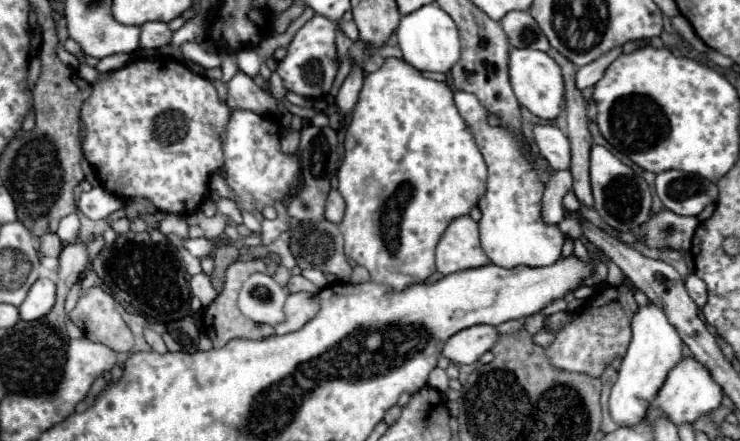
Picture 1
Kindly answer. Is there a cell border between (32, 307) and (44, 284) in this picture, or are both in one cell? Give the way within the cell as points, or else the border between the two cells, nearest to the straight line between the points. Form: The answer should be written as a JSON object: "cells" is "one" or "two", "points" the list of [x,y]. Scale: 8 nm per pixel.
{"cells":"one","points":[[38,296]]}

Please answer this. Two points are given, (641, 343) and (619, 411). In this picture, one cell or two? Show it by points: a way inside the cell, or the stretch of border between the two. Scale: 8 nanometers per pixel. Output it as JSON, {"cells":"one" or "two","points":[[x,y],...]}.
{"cells":"one","points":[[626,377]]}

